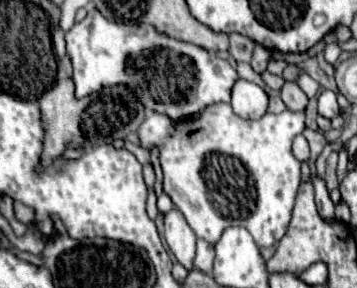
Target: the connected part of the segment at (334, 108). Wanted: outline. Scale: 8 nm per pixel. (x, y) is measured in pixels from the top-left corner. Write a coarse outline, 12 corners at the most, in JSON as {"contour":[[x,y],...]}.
{"contour":[[324,90],[318,96],[318,114],[334,118],[340,114],[336,92]]}

